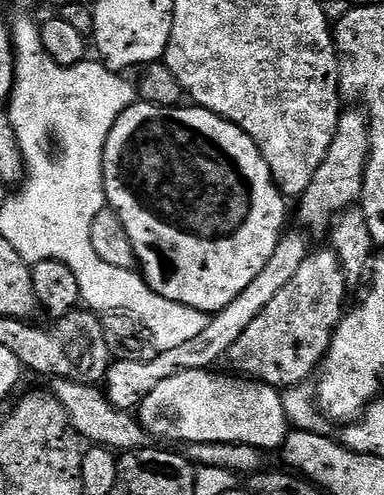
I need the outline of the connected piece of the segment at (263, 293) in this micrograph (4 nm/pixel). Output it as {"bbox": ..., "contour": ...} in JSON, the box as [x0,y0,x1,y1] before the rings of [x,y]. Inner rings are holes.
{"bbox":[104,232,312,411],"contour":[[[287,232],[279,241],[272,259],[264,263],[264,271],[260,271],[260,275],[256,275],[256,279],[252,279],[252,283],[248,283],[248,287],[244,287],[244,291],[239,297],[232,299],[232,303],[228,303],[226,309],[213,314],[208,323],[203,324],[200,335],[188,339],[188,343],[180,343],[180,347],[172,351],[159,352],[150,361],[115,360],[104,378],[106,396],[117,409],[130,411],[162,380],[180,372],[193,369],[209,370],[217,366],[214,364],[227,356],[229,349],[240,338],[240,335],[243,335],[245,328],[264,311],[264,307],[276,297],[278,292],[288,287],[288,283],[292,283],[292,275],[300,271],[300,263],[304,263],[304,259],[310,256],[311,252],[312,246],[304,234]]]}

